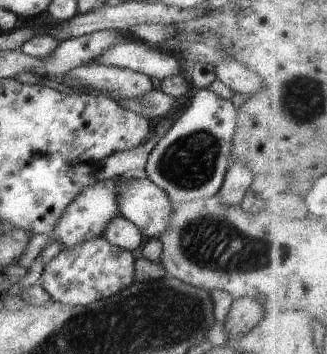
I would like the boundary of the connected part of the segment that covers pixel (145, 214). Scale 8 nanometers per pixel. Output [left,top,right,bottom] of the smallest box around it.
[109,171,171,240]

